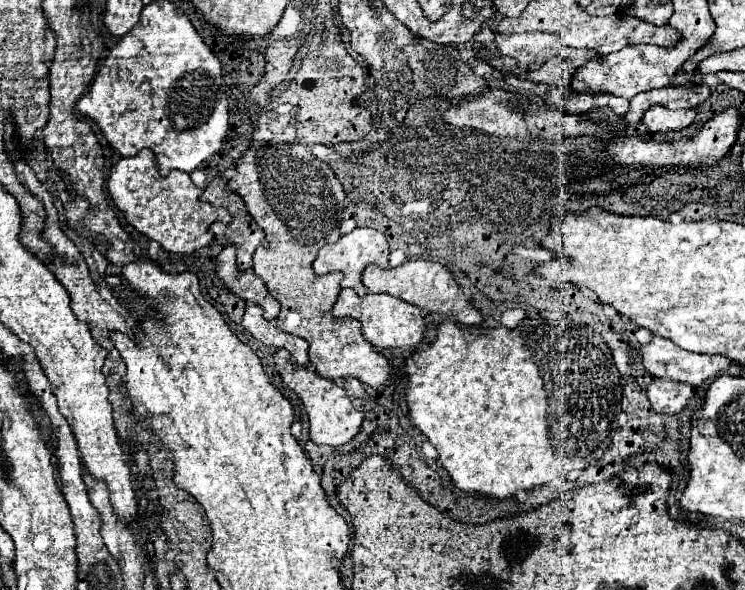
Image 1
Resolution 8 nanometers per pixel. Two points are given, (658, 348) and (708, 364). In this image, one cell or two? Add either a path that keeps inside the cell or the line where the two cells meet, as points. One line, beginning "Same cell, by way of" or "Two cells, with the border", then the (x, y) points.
Same cell, by way of (681, 362)

